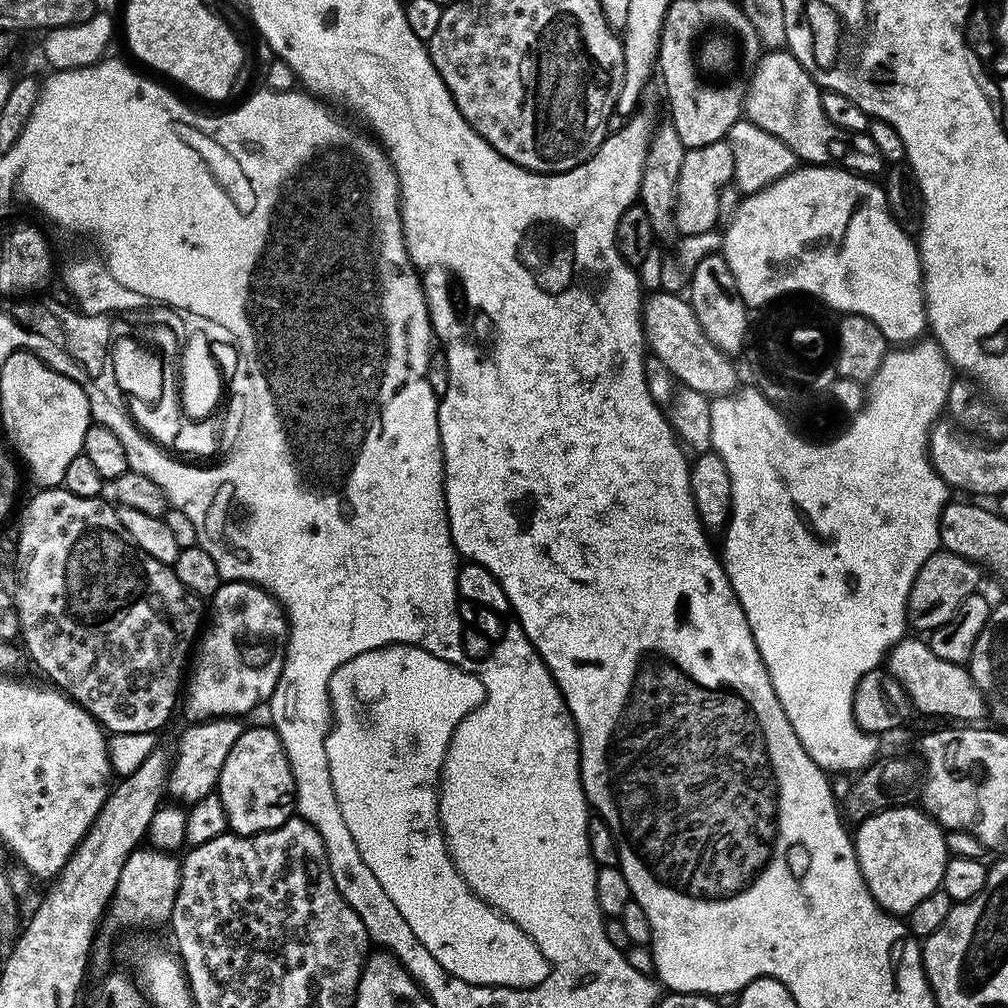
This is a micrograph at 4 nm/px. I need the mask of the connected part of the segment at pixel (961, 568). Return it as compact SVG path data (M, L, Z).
M941 550L922 566L918 578L912 587L912 593L908 599L908 622L913 629L931 634L937 632L958 610L962 610L962 602L966 598L977 595L980 588L981 565L947 550Z

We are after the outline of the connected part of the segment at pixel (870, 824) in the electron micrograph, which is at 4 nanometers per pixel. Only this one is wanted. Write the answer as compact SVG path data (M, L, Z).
M914 806L895 808L894 811L880 812L872 819L863 821L854 832L856 857L864 875L866 886L881 908L891 912L897 918L907 918L930 894L941 891L946 874L946 866L950 859L946 846L946 832L926 812Z

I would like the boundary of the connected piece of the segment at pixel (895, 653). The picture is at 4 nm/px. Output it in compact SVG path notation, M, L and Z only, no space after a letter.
M905 638L892 649L887 661L887 671L906 690L912 699L913 709L924 716L945 716L948 722L980 722L989 715L988 703L978 690L971 671L963 664L942 662L934 654L931 643Z

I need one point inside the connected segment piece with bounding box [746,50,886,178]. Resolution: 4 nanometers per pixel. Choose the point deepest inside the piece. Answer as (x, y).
(782, 98)

